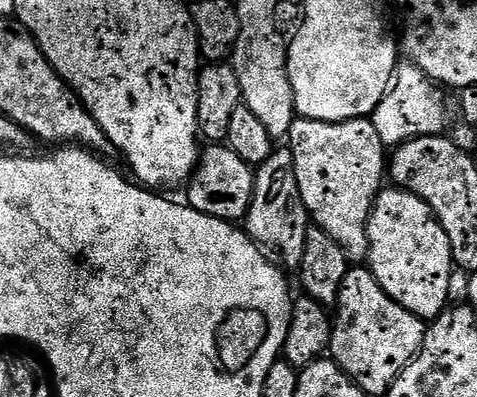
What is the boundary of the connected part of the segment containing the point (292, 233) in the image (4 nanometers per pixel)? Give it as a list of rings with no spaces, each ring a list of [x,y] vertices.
[[[279,147],[265,163],[257,165],[255,192],[244,219],[244,231],[255,244],[282,256],[283,265],[298,266],[304,258],[304,246],[311,226],[310,215],[300,198],[296,182],[296,162],[289,147]]]

